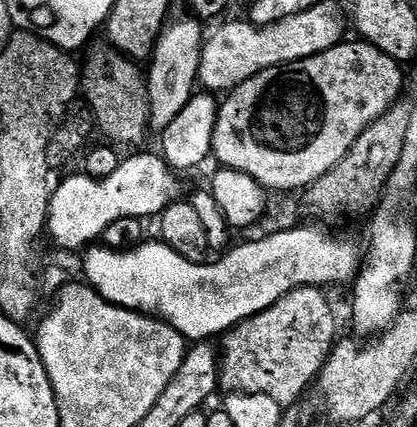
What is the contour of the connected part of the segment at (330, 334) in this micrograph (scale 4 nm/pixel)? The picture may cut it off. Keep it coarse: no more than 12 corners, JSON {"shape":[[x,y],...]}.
{"shape":[[296,287],[219,343],[220,386],[282,405],[338,338],[320,287]]}

